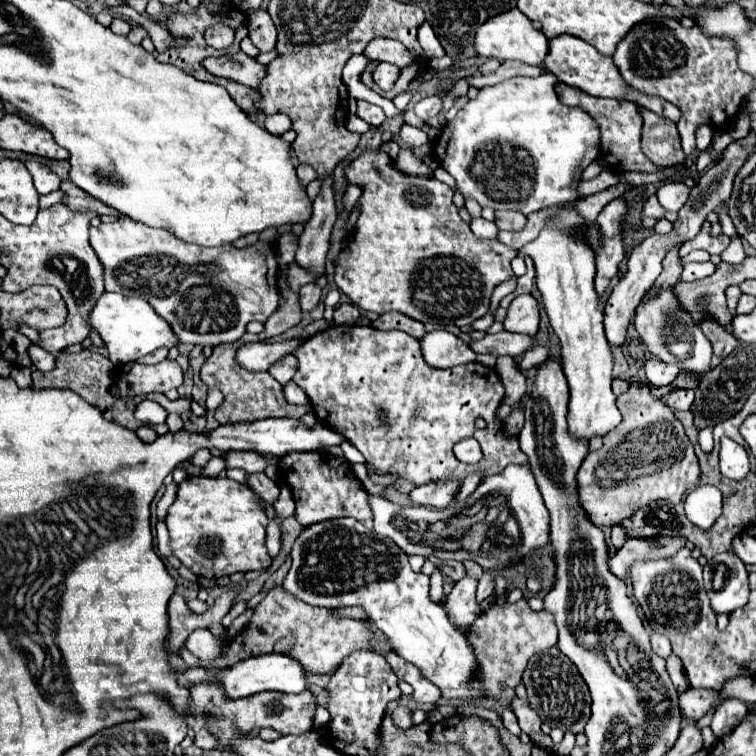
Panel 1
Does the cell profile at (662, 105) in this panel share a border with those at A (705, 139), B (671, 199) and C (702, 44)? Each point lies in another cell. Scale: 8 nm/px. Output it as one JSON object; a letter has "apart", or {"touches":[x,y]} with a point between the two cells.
{"A":"apart","B":"apart","C":{"touches":[651,95]}}

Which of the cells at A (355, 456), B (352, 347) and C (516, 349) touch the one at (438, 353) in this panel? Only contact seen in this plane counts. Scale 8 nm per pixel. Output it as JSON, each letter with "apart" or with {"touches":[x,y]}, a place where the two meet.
{"A":"apart","B":{"touches":[439,368]},"C":{"touches":[471,349]}}

